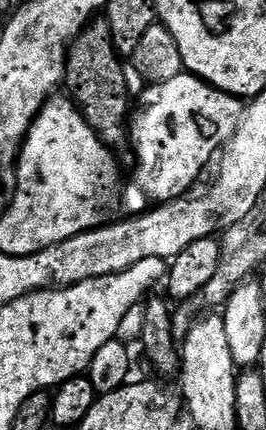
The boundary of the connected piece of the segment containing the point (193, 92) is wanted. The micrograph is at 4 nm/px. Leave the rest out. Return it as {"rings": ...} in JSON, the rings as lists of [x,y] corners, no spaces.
{"rings":[[[181,73],[174,81],[154,83],[143,89],[140,112],[130,119],[130,143],[136,146],[136,183],[157,204],[171,203],[192,191],[208,162],[213,162],[217,152],[236,133],[242,103],[237,96],[218,91],[191,73]]]}

